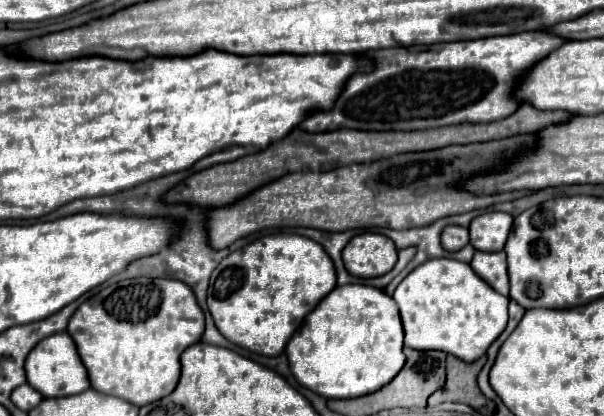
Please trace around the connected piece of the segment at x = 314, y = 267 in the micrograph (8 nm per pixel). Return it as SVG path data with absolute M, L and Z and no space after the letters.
M268 234L226 256L212 272L208 310L224 338L264 356L278 356L304 316L334 290L334 262L322 246L298 234Z

